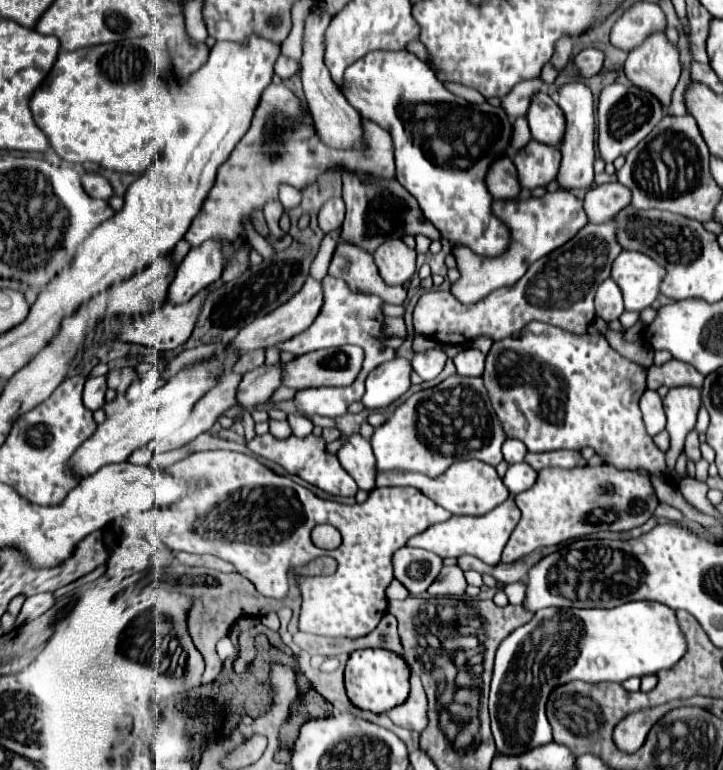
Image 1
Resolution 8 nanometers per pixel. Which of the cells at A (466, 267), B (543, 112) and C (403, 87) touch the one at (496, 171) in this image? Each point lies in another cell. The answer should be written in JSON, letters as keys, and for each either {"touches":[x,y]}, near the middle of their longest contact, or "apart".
{"A":{"touches":[504,199]},"B":"apart","C":{"touches":[488,171]}}

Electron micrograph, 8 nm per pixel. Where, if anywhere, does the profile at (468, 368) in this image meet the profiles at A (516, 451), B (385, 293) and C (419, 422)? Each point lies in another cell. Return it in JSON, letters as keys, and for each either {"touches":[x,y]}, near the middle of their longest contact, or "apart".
{"A":"apart","B":"apart","C":{"touches":[468,376]}}

